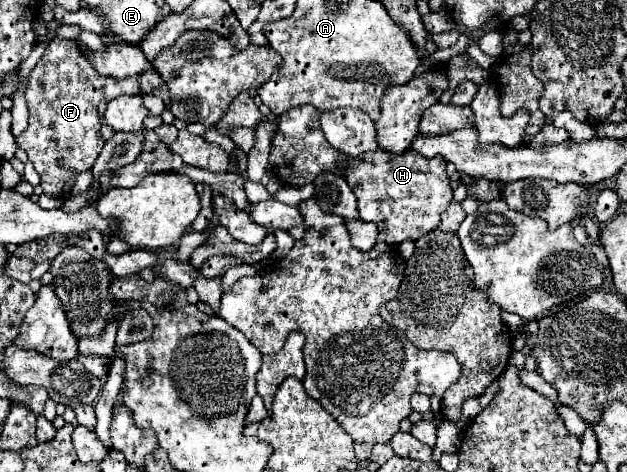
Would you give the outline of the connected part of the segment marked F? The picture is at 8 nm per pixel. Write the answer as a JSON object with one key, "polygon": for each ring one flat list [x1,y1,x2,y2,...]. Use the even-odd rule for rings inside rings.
{"polygon":[[54,38,44,56,38,60,36,68,28,76,28,86,24,92,28,104,28,128,16,138,16,144,28,154,36,172,42,178,42,190,52,198,70,196,76,176,90,170,94,160,102,150,98,104,102,100,118,98,122,94,138,94,140,80,132,78,108,78,98,76,92,64,86,60,76,40]]}

